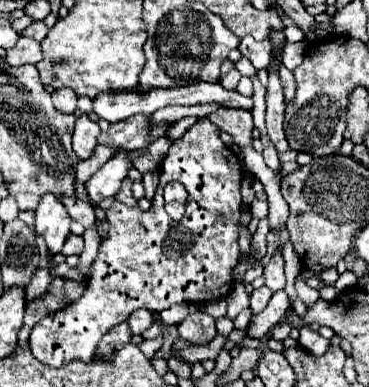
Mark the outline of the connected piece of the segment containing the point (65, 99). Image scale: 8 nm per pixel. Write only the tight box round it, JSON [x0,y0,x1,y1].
[53,88,77,114]

